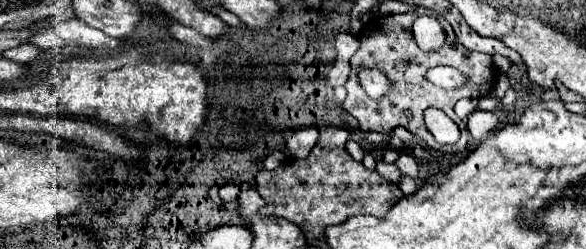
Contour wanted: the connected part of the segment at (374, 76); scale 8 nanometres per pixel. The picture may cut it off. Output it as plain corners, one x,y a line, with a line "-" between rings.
359,69
357,73
361,87
371,99
381,99
391,93
391,81
379,69

